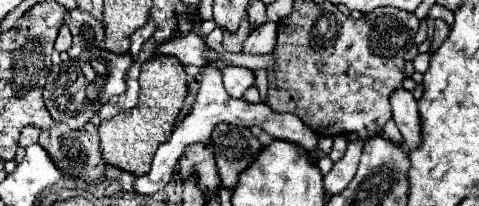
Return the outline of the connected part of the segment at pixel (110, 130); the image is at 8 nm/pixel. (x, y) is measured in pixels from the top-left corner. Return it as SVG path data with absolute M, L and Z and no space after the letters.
M158 55L140 67L140 101L128 111L120 111L116 117L106 119L98 127L100 151L104 161L132 171L134 175L146 175L150 171L152 157L164 141L170 139L174 131L176 117L182 109L186 89L186 73L174 55Z

